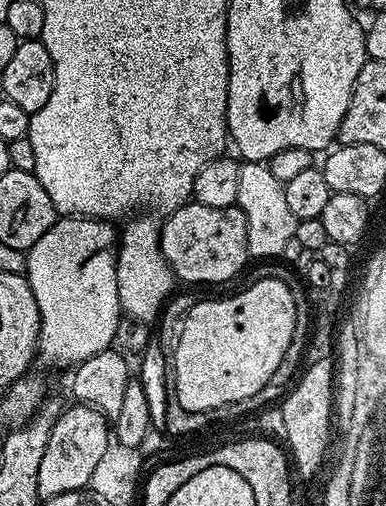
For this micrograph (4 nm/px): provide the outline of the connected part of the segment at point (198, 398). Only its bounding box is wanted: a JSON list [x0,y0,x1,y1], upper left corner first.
[172,280,297,413]

